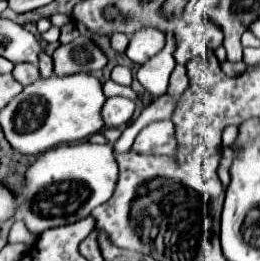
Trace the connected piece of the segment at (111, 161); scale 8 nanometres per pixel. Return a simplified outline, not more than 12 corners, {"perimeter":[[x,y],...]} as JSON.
{"perimeter":[[111,144],[51,148],[17,214],[37,236],[111,198]]}

